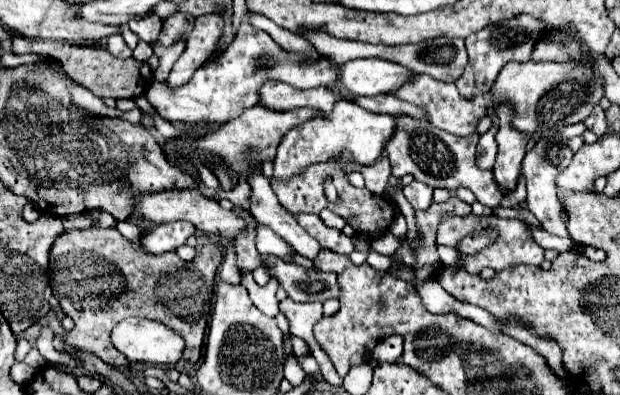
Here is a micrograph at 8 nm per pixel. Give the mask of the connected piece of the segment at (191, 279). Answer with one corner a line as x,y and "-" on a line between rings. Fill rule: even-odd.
94,227
86,231
80,231
80,229
64,231
62,235
56,237
50,249
50,263
48,263
52,293
58,299
62,311
74,321
74,329
64,333
62,341
80,351
94,353
110,367
126,367
130,363
120,351
116,351
116,347
112,347
110,331
114,329
116,323
120,323
126,317
146,317
146,319
158,319
160,323
166,323
168,327
178,329
178,333
186,339
184,359
190,363
196,363
202,351
202,339
204,339
204,331
208,323
208,305
212,303
214,277
220,263
222,263
222,251
220,247
212,243
206,243
198,251
196,259
186,263
176,253
164,253
162,257
148,257
146,253
140,253
128,239
124,239
118,233
118,229
-
154,293
170,293
170,307
156,301

